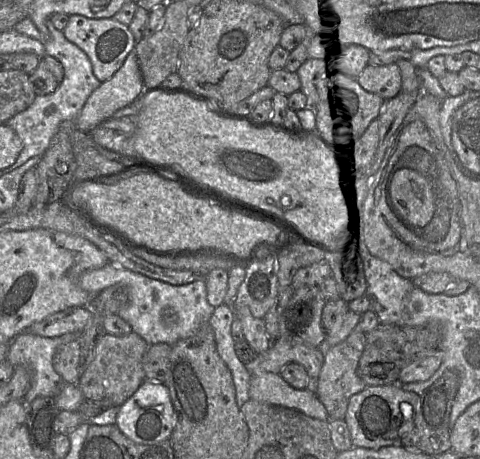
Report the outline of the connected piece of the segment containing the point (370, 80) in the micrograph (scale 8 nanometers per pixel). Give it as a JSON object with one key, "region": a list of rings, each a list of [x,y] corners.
{"region":[[[396,63],[382,66],[368,64],[356,79],[363,89],[384,100],[395,97],[402,88],[401,72]]]}

